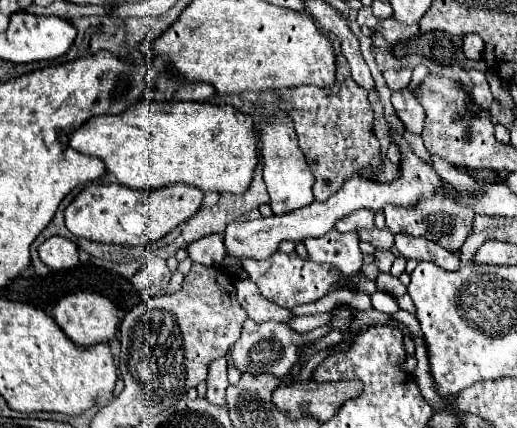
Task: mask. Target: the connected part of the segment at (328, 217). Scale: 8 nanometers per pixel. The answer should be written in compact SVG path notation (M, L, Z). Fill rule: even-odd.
M390 133L392 143L398 145L400 149L400 159L402 159L402 167L400 167L400 175L396 177L396 181L392 183L380 183L380 181L368 181L362 177L352 177L348 179L340 191L336 195L332 195L326 203L318 203L314 201L310 207L302 207L294 213L286 213L286 215L272 215L272 217L262 217L256 221L244 221L244 223L230 223L224 231L224 245L226 251L236 257L236 259L268 259L282 241L304 241L308 237L320 237L324 233L328 233L330 229L334 229L334 223L342 217L346 217L348 213L352 213L354 209L372 209L372 211L382 211L384 205L396 205L396 207L414 207L422 197L432 197L436 193L438 187L442 187L442 179L440 175L426 165L422 159L418 159L412 149L408 147L408 143L398 135L398 133Z

